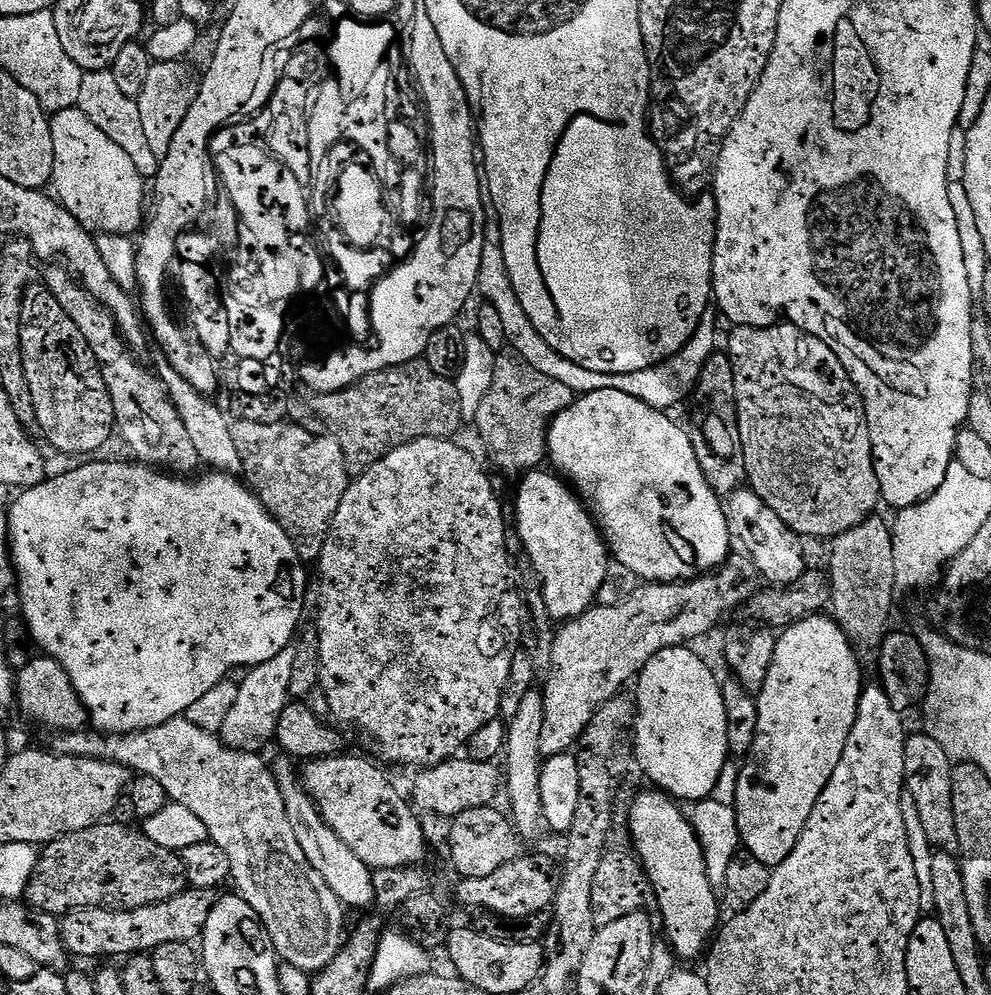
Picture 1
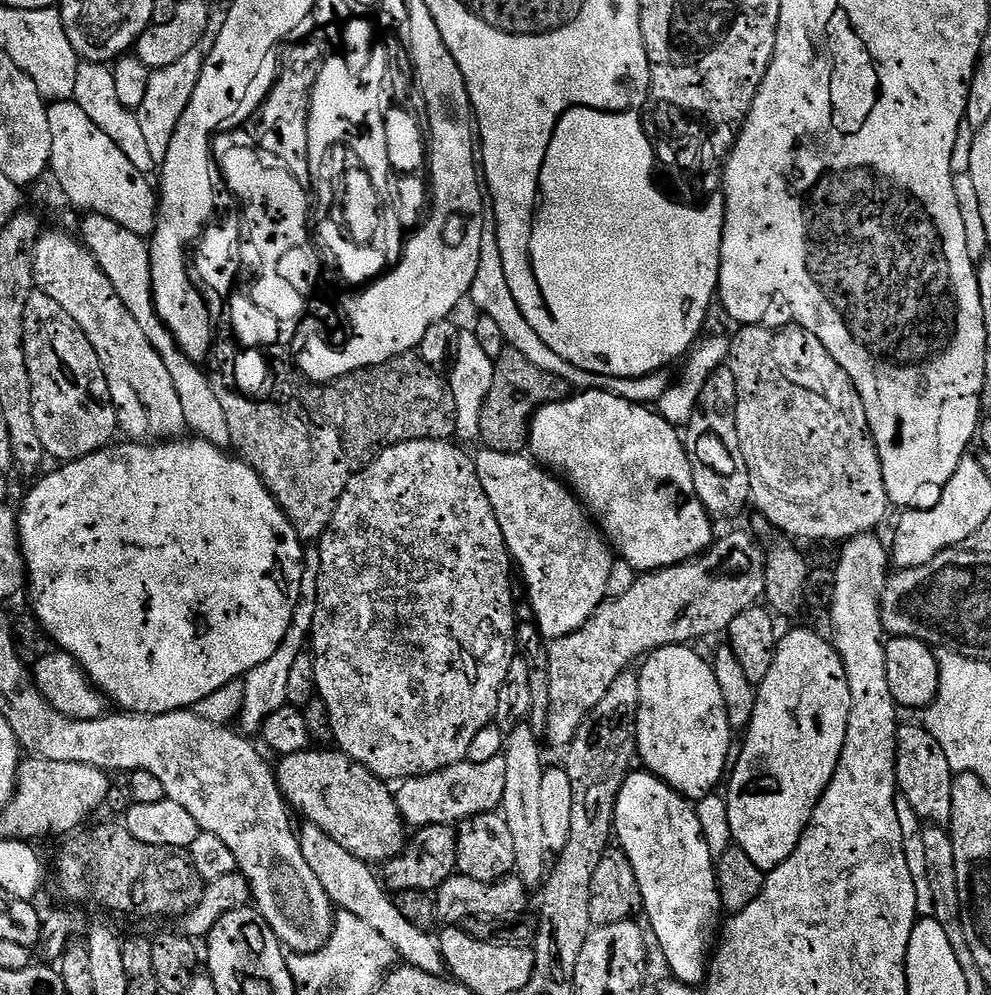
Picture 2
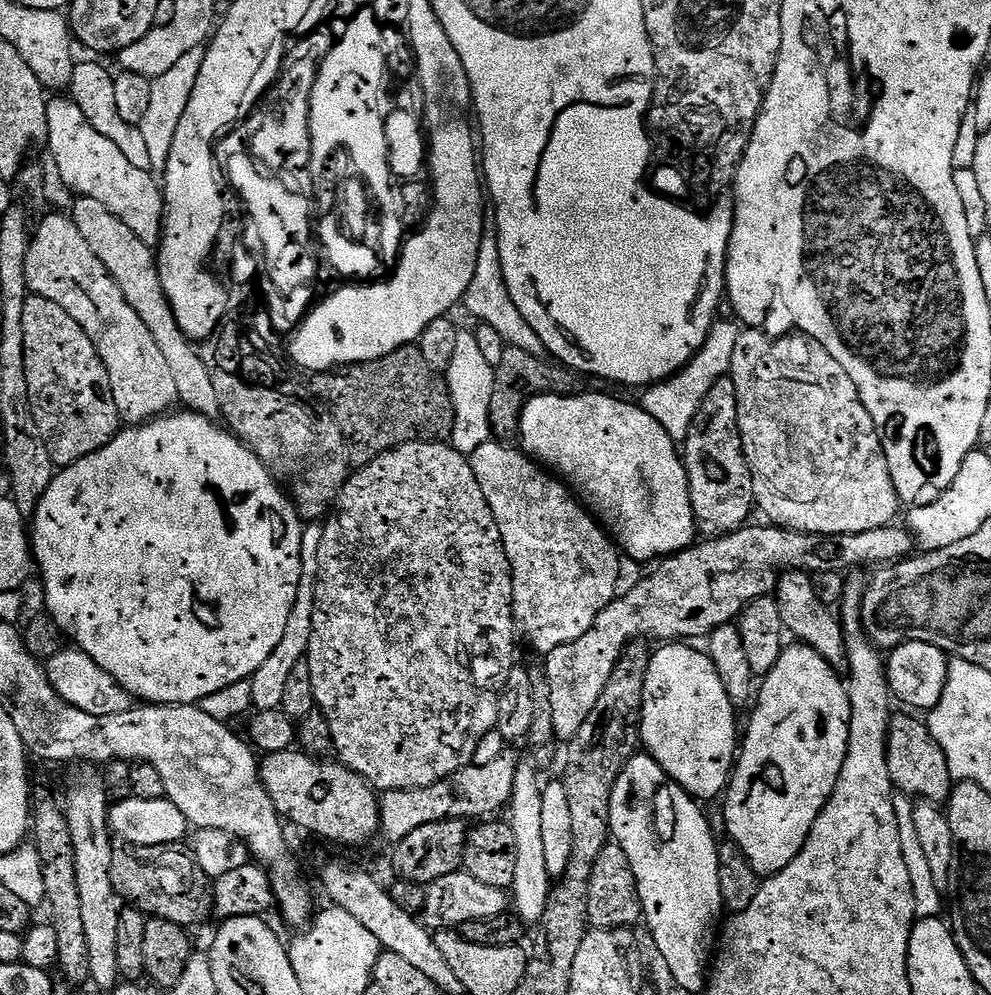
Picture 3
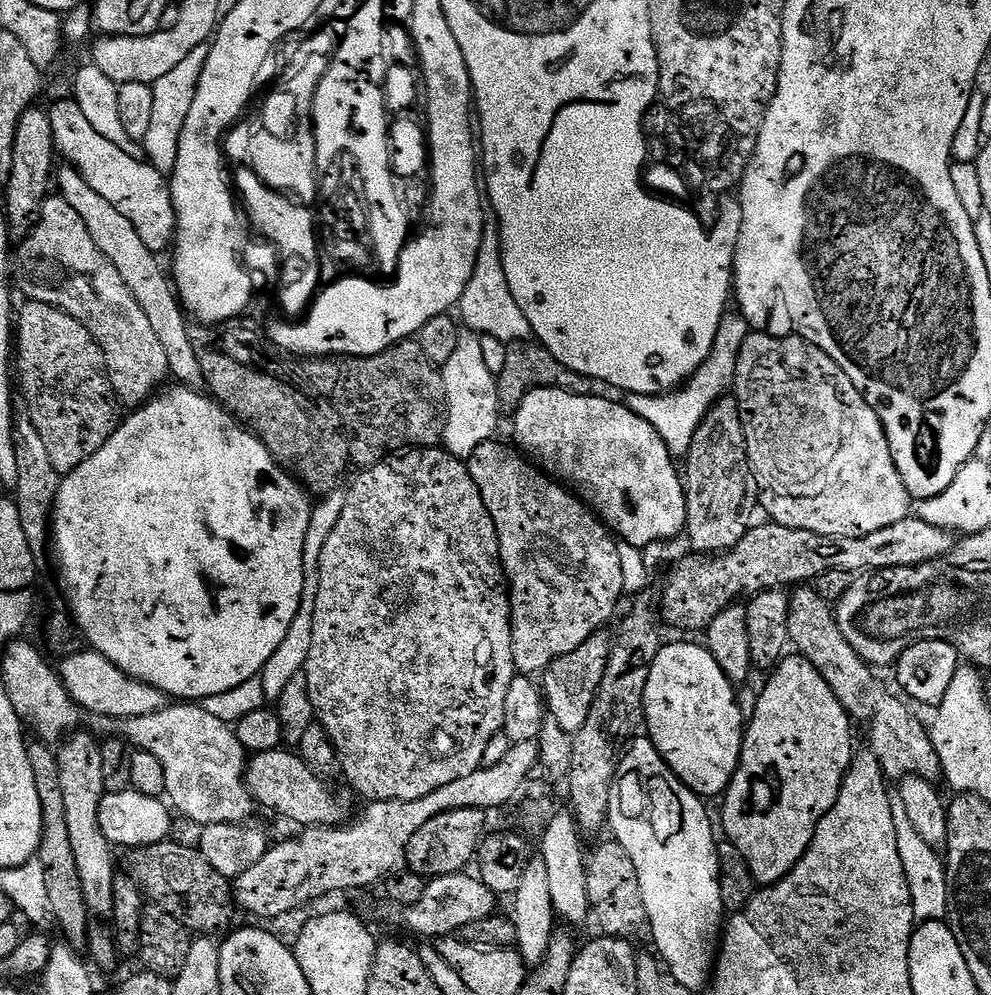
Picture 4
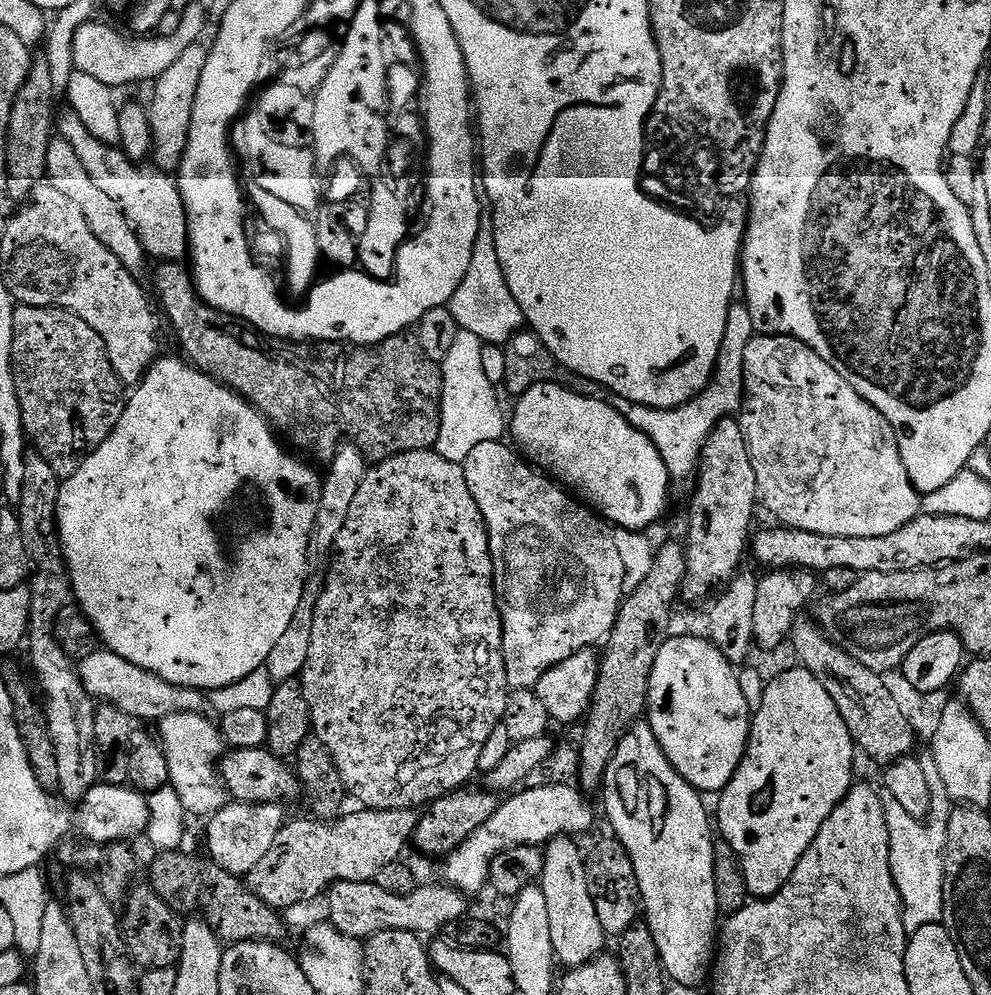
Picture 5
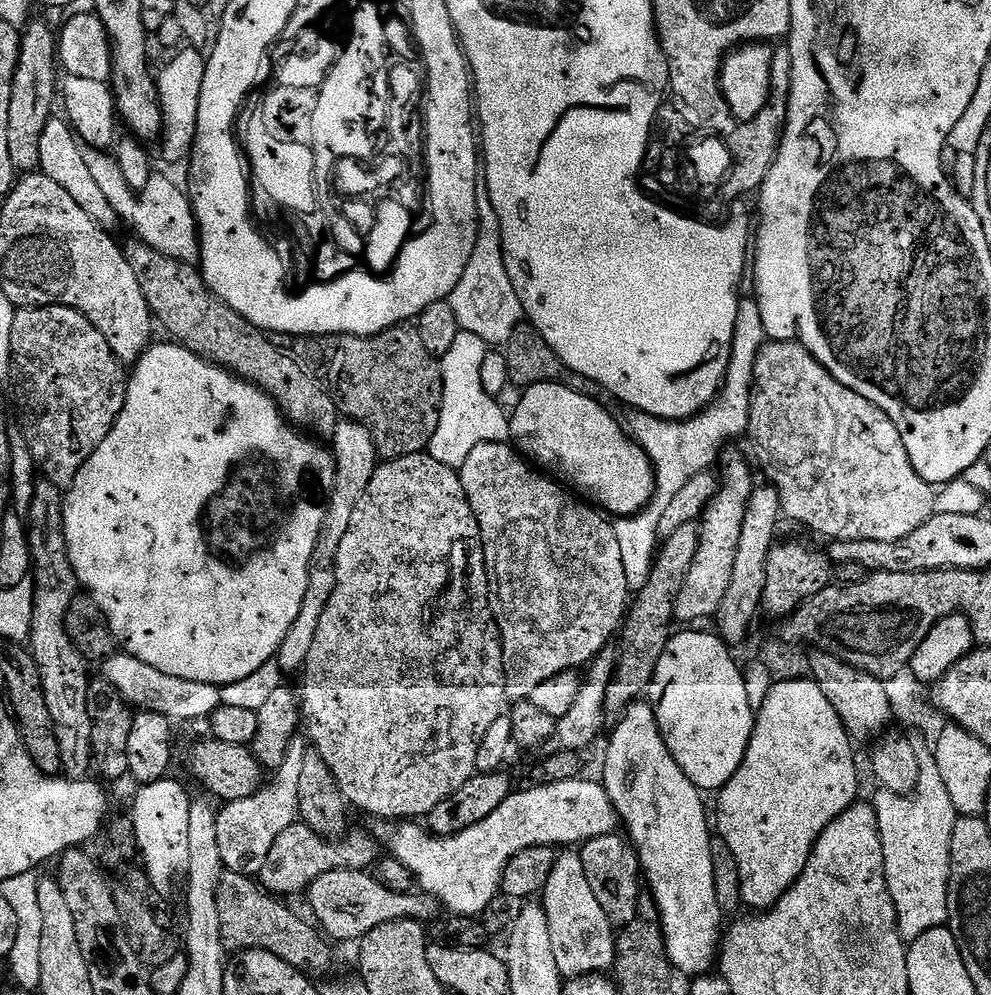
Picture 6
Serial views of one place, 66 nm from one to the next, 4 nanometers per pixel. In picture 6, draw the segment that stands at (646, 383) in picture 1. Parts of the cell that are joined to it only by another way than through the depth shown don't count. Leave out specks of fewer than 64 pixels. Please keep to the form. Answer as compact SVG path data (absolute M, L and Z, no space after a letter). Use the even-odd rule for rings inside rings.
M482 178L476 182L476 205L480 225L474 242L474 254L470 254L470 262L466 262L466 270L462 270L458 286L454 286L450 303L461 332L478 334L478 338L490 346L504 346L514 330L520 327L525 314L522 302L514 290L514 282L510 282L510 274L506 274L498 214L494 214L488 183Z

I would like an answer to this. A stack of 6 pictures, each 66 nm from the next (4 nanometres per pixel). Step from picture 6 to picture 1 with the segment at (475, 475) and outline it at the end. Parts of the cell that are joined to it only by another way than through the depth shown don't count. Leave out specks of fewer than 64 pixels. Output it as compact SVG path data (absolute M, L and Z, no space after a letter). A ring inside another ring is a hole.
M533 470L523 477L516 492L515 535L520 537L526 560L532 563L531 571L538 577L540 593L553 621L567 622L587 612L597 603L600 587L606 578L606 566L610 559L608 545L593 517L579 504L577 493L559 475L551 471Z

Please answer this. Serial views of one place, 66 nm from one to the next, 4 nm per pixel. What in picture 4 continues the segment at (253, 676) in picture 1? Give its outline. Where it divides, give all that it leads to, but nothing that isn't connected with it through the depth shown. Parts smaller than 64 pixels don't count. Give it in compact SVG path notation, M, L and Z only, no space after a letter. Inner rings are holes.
M333 490L313 503L310 514L310 530L306 530L306 546L302 554L304 585L302 586L298 614L294 614L294 622L290 622L290 630L286 630L286 638L282 638L282 646L278 646L278 650L274 650L274 654L270 654L266 666L258 677L262 684L265 701L274 702L277 700L282 694L282 690L286 690L290 678L294 678L294 674L302 672L304 664L310 658L310 646L314 642L314 602L318 598L318 574L320 573L322 546L326 546L326 538L330 538L334 526L338 526L338 518L342 518L344 497L343 491Z

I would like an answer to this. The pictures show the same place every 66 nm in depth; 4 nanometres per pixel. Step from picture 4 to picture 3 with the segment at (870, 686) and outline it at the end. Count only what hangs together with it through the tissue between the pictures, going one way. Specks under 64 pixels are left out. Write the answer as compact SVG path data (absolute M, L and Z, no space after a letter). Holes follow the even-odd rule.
M795 570L781 571L774 598L778 602L778 614L782 614L785 633L799 643L818 650L818 654L822 654L822 658L826 658L826 662L832 664L833 668L843 669L846 664L843 627L833 609L824 604L822 598L818 598L812 585L812 576ZM893 715L888 726L888 765L893 789L903 792L909 798L930 800L933 804L943 805L952 792L954 781L950 766L946 766L946 754L942 754L942 746L934 742L923 719Z

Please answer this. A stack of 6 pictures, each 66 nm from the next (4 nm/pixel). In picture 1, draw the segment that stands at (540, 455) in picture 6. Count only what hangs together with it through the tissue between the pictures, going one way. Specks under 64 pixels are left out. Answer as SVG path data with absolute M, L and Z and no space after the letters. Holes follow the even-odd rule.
M594 390L573 399L569 408L562 410L552 419L552 427L548 430L548 456L550 464L551 460L553 464L551 467L565 481L570 482L577 493L583 494L588 488L593 502L596 503L594 519L604 537L604 543L608 545L611 559L622 562L622 566L626 566L626 570L633 572L641 581L662 584L670 584L677 580L695 580L705 572L717 571L730 555L728 547L733 547L734 544L734 537L728 530L728 514L725 505L710 486L710 482L706 482L706 474L702 474L702 466L698 466L698 454L694 454L689 429L685 425L683 428L682 425L675 424L668 416L671 415L667 411L646 406L646 402L638 398L630 398L630 394L622 394L622 390Z

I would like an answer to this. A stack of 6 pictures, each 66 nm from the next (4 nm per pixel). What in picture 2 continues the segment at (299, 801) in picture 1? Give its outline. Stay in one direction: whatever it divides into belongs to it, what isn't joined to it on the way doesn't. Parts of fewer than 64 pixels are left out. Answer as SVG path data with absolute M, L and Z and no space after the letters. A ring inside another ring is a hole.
M305 823L303 827L304 829L299 829L298 832L302 858L306 858L306 863L309 864L310 870L314 870L318 882L322 882L322 890L326 890L333 905L339 911L349 912L362 918L366 926L378 930L378 934L382 934L396 949L397 955L405 965L418 970L426 970L426 974L444 976L446 969L440 953L439 939L425 929L414 926L410 918L403 916L398 910L395 899L390 895L389 889L382 883L381 877L377 873L375 876L368 869L371 867L365 861L354 858L350 850L342 850L342 846L338 846L338 842L330 838L330 834L318 830L318 826Z

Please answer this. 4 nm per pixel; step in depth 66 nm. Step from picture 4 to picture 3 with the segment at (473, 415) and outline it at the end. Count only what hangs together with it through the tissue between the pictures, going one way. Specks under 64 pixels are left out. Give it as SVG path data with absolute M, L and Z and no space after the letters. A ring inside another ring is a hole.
M461 330L446 379L448 393L454 406L454 430L450 443L463 456L471 457L472 452L478 450L478 446L493 439L490 426L490 398L494 398L495 377L496 369L490 366L490 362L486 362L481 348L478 347L475 331Z

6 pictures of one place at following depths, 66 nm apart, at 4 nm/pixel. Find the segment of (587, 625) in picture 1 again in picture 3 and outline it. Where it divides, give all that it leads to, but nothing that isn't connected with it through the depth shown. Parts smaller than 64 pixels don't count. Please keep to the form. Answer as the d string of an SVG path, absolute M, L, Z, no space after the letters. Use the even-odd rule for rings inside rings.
M745 526L728 536L717 536L697 542L683 552L661 559L655 565L652 576L645 575L630 590L630 594L617 596L594 618L594 626L582 634L582 638L574 638L574 642L566 642L566 646L558 646L558 650L547 653L543 661L546 678L550 682L550 707L554 710L554 730L560 742L570 742L582 730L582 722L590 718L590 710L598 706L598 698L602 698L602 690L606 690L606 682L610 682L610 674L614 674L614 666L618 666L618 658L622 658L624 649L629 644L643 638L645 641L656 642L688 642L691 636L706 638L716 628L733 623L752 600L775 593L776 583L784 570L795 570L815 574L818 572L843 572L855 564L872 564L871 566L887 566L911 557L914 552L914 537L907 527L889 526L878 530L866 530L862 534L834 534L823 536L813 532L793 532L779 526L768 528L752 528Z

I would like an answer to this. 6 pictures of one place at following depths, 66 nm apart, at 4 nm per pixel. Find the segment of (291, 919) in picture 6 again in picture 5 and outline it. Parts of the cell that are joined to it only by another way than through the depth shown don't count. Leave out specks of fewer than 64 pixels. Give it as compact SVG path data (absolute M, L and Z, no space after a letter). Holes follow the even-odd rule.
M164 850L157 856L160 857L152 864L150 887L176 912L199 913L228 946L247 940L283 941L284 920L280 917L283 915L277 909L266 906L266 902L252 893L241 877L196 856L187 856L184 850ZM199 908L200 912L196 912Z

